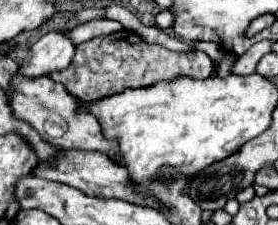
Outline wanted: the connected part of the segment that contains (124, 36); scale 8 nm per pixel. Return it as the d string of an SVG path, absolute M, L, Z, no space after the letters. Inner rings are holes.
M120 30L110 36L92 38L76 48L76 54L68 68L52 72L50 78L64 84L66 90L82 102L96 102L96 98L106 98L108 94L120 94L128 88L154 86L162 80L172 80L178 76L208 78L212 76L212 60L204 52L172 52L158 44L144 42L136 32Z

